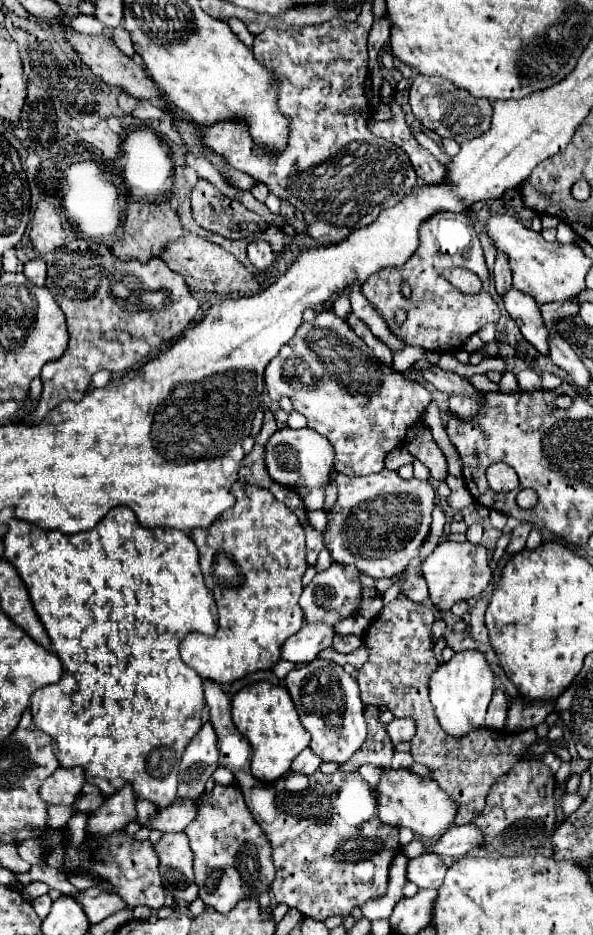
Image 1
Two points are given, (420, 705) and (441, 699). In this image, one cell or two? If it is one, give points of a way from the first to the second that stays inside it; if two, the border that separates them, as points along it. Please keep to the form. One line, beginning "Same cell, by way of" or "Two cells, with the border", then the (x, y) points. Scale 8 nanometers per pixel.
Two cells, with the border (441, 665), (438, 670), (433, 672), (429, 686), (431, 704), (435, 709), (435, 714), (443, 730), (453, 736), (461, 737), (471, 730), (486, 727)

